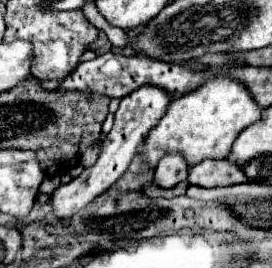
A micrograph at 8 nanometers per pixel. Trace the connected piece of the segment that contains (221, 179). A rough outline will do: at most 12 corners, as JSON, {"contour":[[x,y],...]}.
{"contour":[[205,159],[189,169],[189,183],[219,187],[247,181],[229,159]]}

